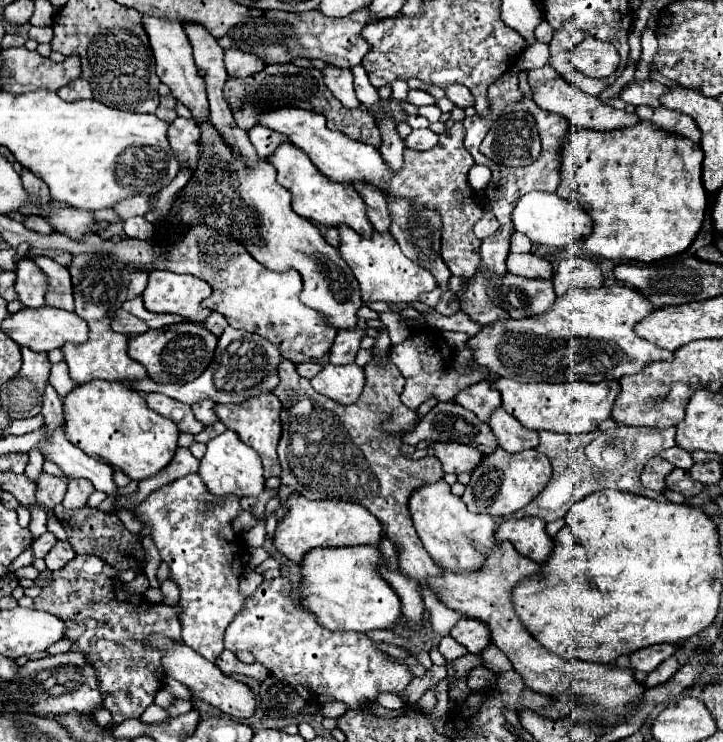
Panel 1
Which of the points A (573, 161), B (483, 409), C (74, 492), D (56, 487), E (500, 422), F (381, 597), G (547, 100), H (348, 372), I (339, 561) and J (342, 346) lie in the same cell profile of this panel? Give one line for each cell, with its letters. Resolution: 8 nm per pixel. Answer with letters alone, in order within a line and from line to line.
A
B
C
D
E
F I
G
H
J

